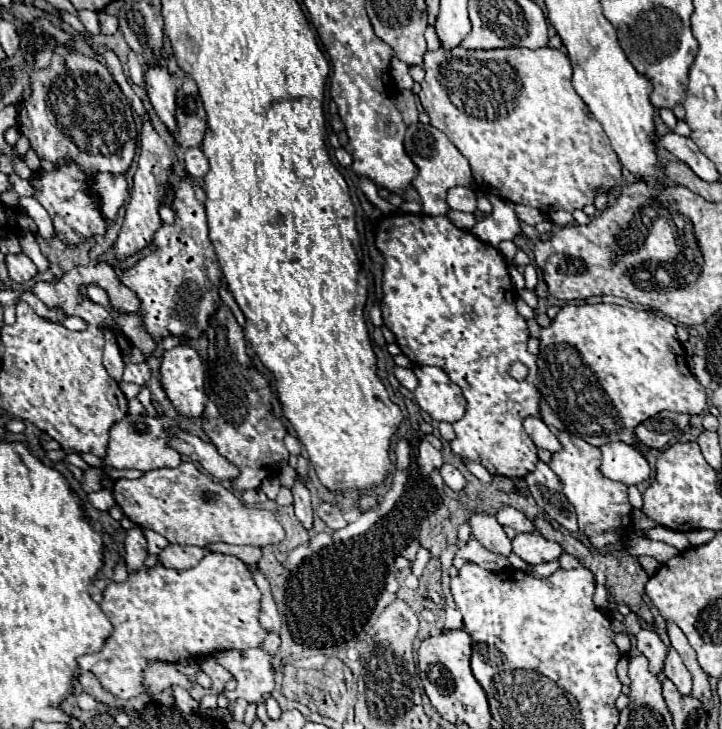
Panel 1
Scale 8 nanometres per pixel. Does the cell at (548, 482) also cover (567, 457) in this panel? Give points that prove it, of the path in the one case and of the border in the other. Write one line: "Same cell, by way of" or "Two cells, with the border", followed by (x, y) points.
Two cells, with the border (549, 464), (554, 474), (560, 479), (563, 493), (568, 498), (568, 502), (574, 507), (579, 524), (579, 533)

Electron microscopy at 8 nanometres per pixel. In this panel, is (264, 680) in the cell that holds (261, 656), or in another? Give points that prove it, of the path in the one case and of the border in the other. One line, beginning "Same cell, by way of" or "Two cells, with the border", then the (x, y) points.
Same cell, by way of (262, 668)

